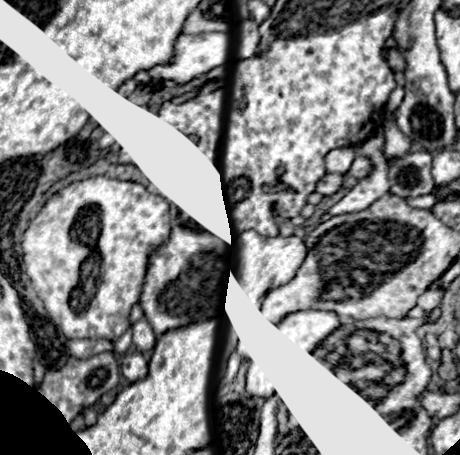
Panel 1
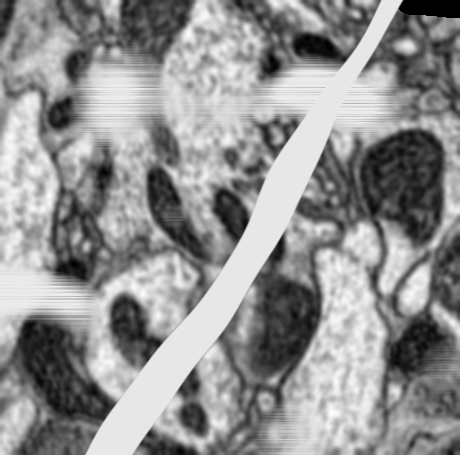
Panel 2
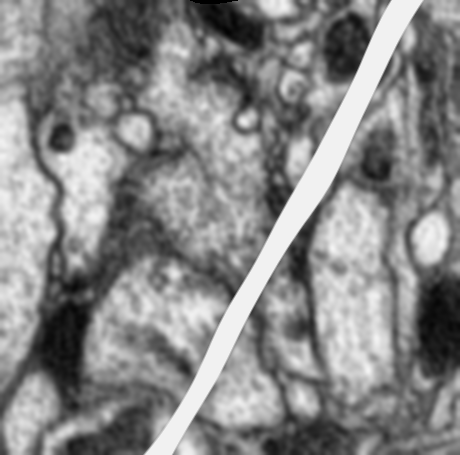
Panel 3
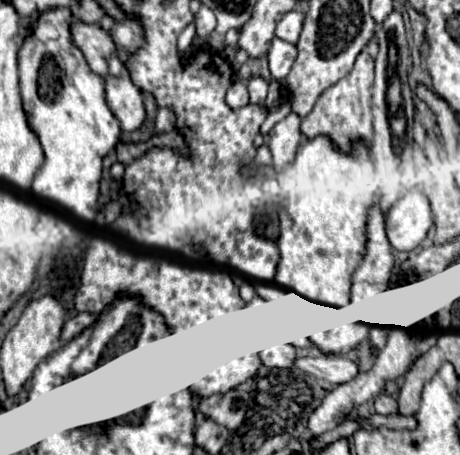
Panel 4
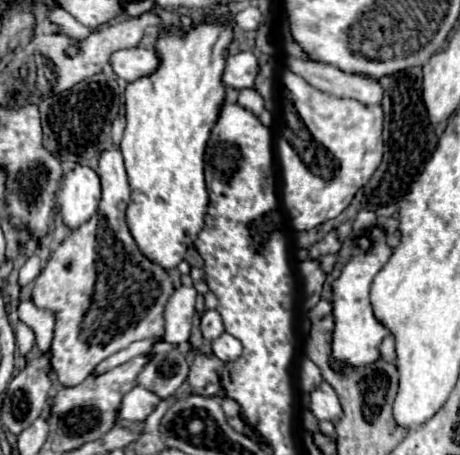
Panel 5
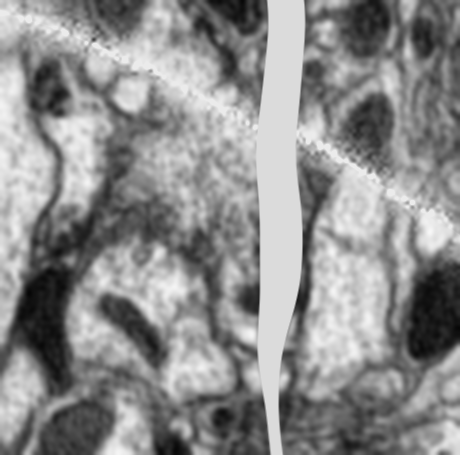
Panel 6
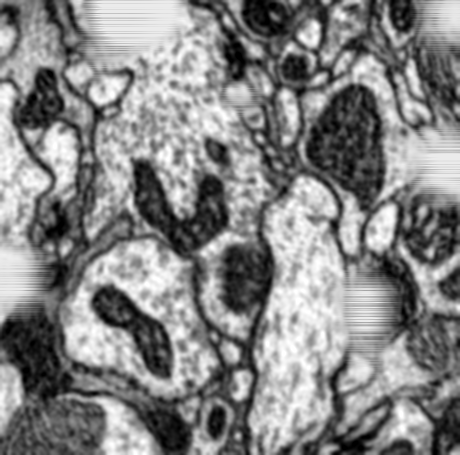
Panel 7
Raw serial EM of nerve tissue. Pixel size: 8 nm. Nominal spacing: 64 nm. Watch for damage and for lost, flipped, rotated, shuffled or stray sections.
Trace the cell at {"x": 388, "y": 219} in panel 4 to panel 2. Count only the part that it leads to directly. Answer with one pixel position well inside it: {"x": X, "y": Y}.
{"x": 411, "y": 298}

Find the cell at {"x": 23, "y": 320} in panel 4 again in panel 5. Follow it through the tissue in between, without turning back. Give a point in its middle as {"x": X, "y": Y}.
{"x": 448, "y": 76}

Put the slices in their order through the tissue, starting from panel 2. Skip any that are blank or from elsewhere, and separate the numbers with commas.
2, 1, 7, 5, 6, 3, 4

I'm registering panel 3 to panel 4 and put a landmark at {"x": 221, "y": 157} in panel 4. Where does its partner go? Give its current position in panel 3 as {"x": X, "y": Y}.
{"x": 235, "y": 177}

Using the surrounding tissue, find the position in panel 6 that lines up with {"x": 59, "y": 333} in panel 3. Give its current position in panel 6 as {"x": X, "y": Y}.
{"x": 40, "y": 302}

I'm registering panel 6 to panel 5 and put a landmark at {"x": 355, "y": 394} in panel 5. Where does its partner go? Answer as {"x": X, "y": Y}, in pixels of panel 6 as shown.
{"x": 67, "y": 85}

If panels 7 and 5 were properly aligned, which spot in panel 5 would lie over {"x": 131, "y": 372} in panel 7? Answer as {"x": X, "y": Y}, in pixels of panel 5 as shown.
{"x": 311, "y": 80}

